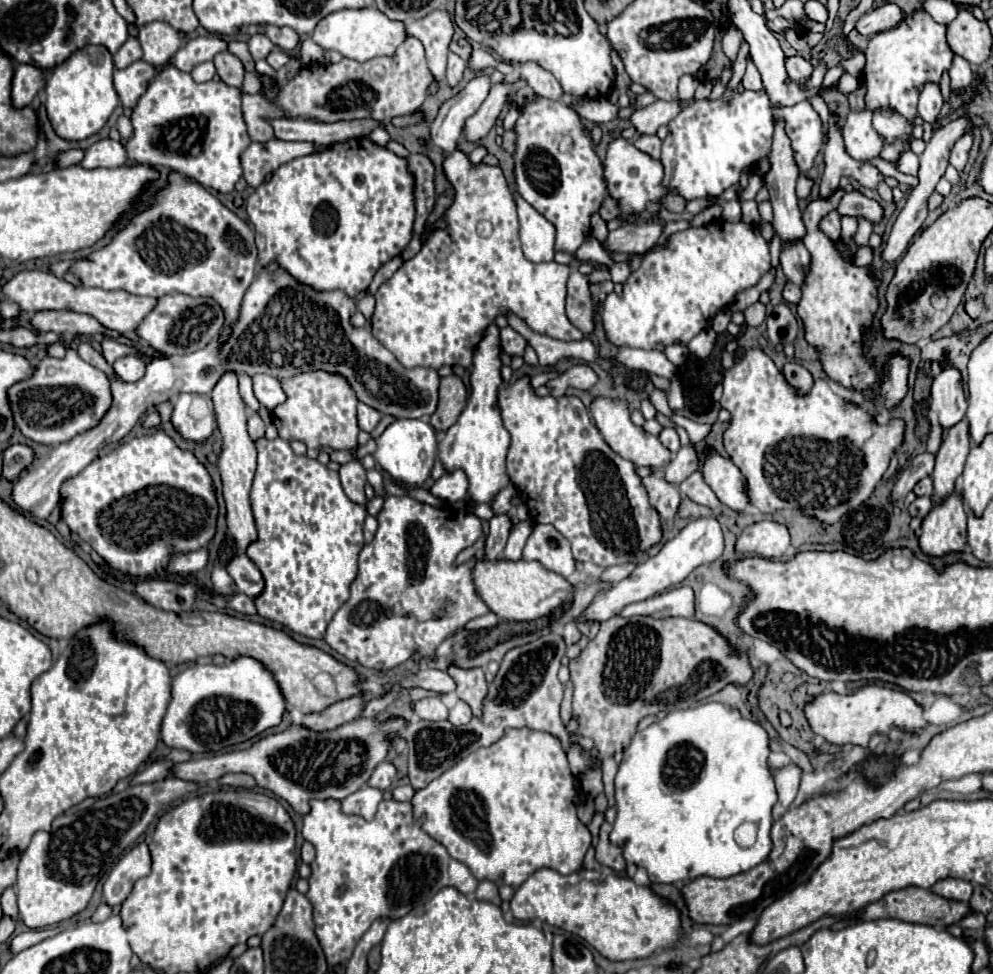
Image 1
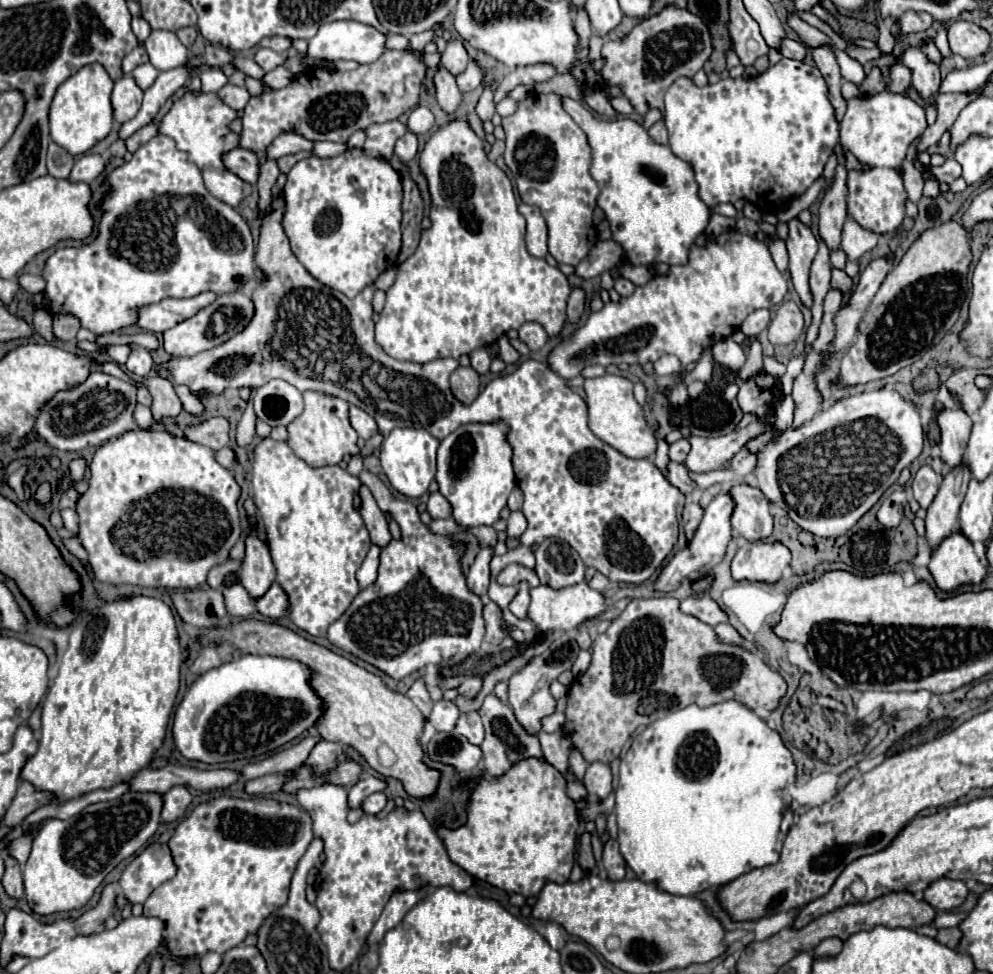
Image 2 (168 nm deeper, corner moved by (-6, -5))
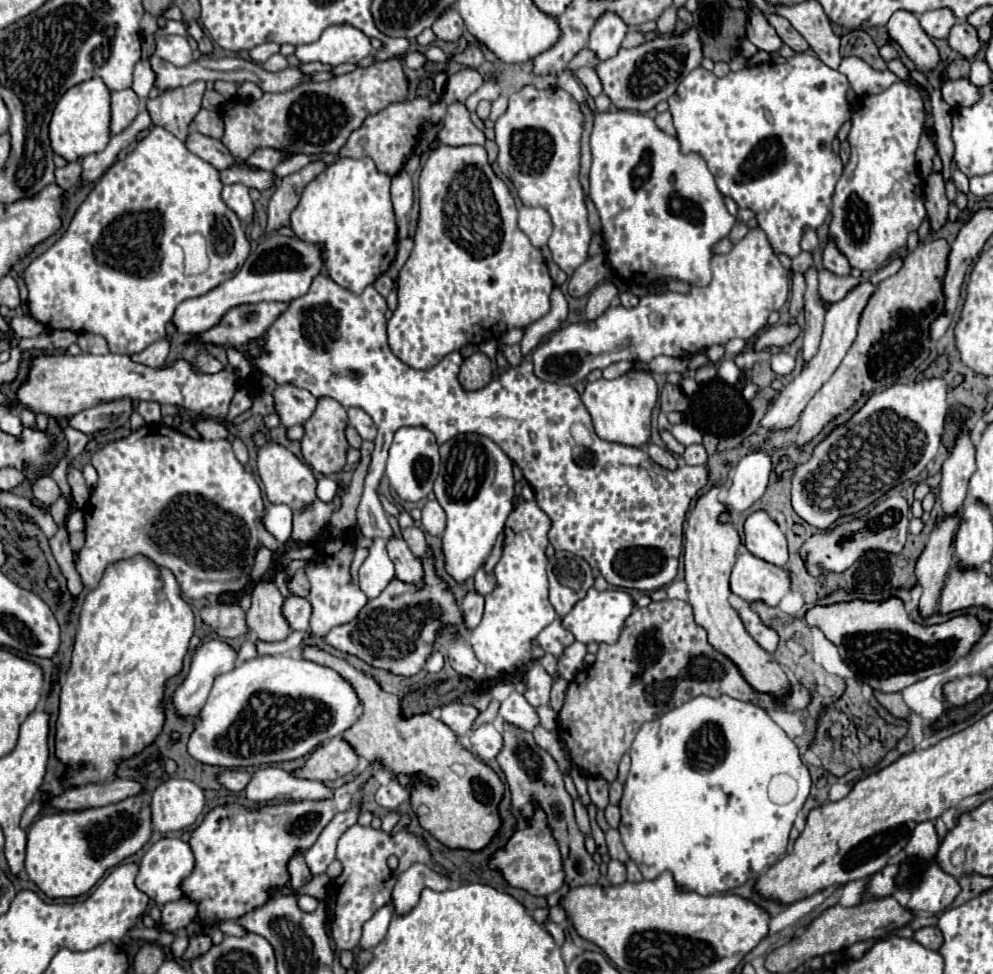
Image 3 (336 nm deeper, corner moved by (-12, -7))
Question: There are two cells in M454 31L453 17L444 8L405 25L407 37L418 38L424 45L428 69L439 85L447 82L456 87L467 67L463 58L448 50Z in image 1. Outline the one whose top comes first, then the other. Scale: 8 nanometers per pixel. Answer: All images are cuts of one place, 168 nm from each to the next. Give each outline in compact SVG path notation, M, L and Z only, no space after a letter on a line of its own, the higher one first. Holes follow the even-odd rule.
M444 8L405 25L407 37L418 38L424 45L428 69L439 85L447 81L448 47L455 39L454 31L453 17Z
M454 52L448 53L447 56L447 74L446 79L449 86L456 87L461 82L464 70L466 70L467 62Z

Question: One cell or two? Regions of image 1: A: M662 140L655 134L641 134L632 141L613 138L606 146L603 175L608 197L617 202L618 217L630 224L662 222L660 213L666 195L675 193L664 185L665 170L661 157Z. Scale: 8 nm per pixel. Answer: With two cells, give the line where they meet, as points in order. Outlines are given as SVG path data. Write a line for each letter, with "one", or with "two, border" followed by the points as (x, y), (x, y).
A: two, border (632, 140), (639, 149), (658, 159)

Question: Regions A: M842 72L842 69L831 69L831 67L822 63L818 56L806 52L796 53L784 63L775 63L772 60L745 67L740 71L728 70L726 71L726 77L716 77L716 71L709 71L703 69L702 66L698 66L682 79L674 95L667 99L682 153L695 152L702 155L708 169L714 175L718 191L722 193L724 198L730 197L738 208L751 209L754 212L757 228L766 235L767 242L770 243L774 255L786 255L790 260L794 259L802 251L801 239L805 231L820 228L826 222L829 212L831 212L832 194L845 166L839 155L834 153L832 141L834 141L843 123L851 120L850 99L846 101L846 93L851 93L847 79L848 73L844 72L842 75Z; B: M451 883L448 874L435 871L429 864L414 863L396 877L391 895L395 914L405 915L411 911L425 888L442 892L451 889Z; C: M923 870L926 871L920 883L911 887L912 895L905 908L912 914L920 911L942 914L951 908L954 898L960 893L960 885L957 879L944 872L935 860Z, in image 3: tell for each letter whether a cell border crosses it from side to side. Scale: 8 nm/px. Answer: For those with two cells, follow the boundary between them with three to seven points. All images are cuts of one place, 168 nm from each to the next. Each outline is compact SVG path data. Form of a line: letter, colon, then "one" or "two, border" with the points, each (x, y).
A: one
B: one
C: one

